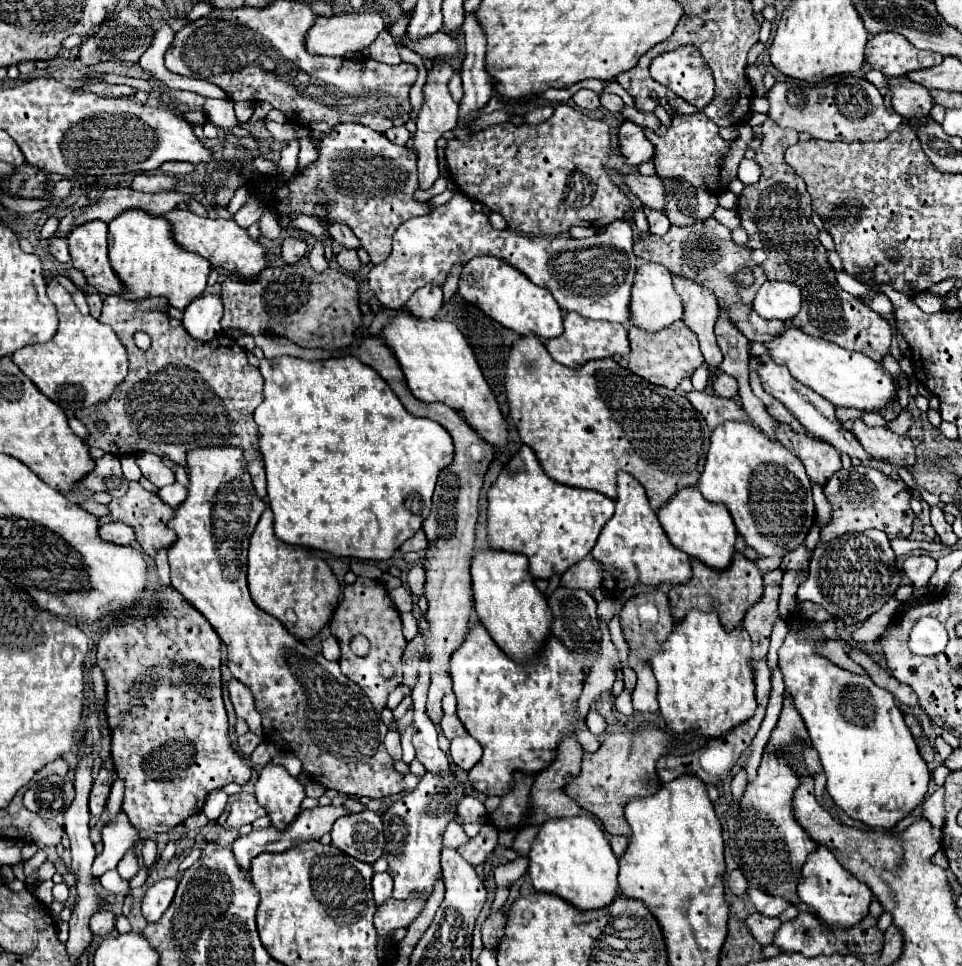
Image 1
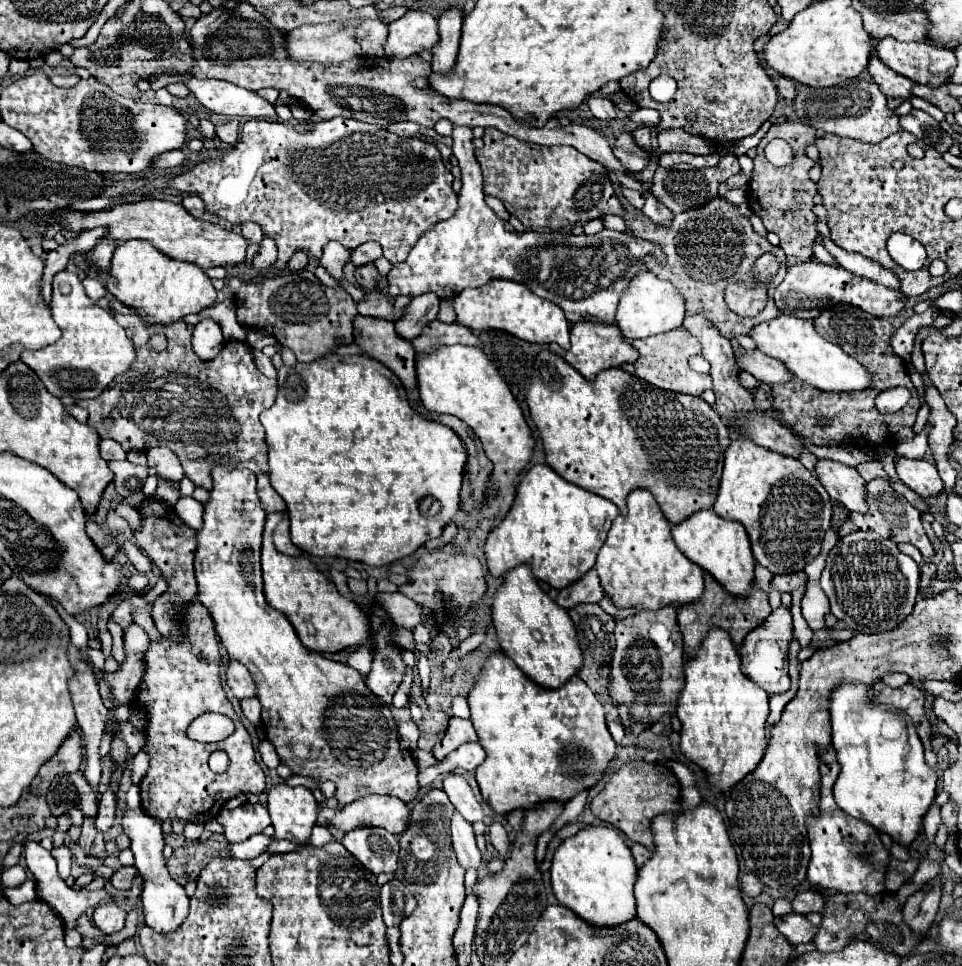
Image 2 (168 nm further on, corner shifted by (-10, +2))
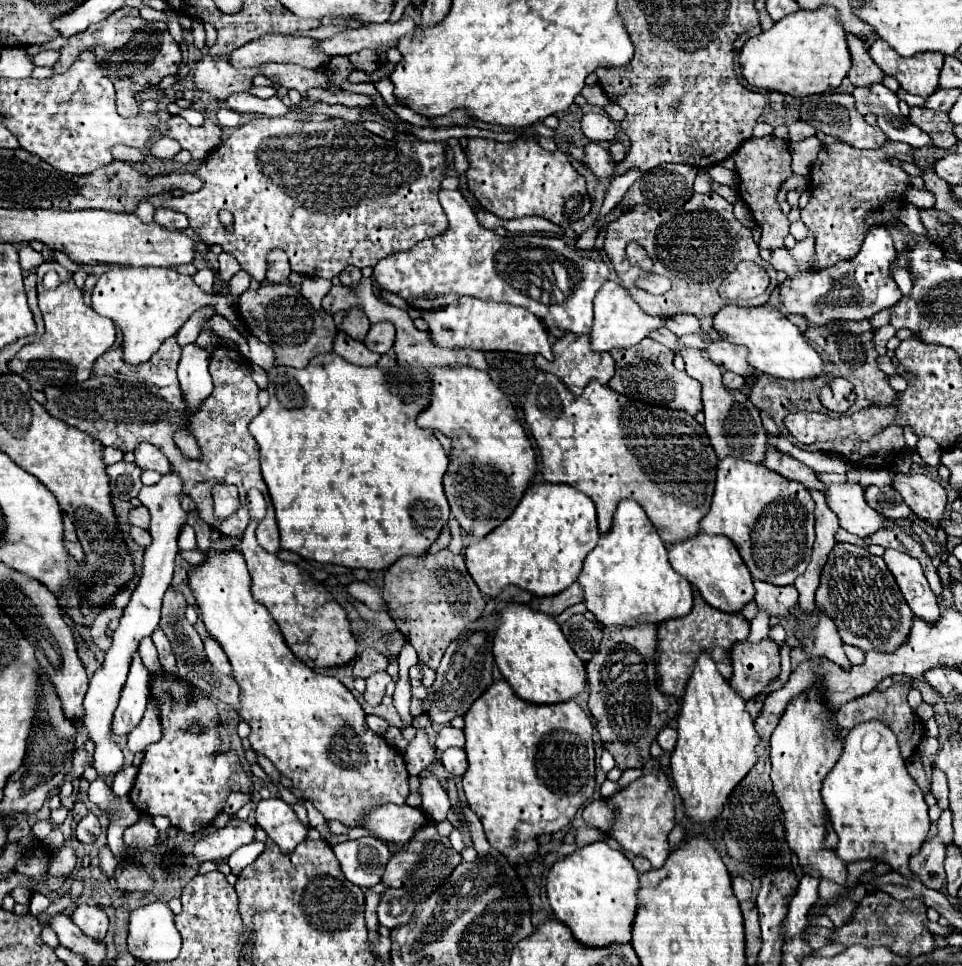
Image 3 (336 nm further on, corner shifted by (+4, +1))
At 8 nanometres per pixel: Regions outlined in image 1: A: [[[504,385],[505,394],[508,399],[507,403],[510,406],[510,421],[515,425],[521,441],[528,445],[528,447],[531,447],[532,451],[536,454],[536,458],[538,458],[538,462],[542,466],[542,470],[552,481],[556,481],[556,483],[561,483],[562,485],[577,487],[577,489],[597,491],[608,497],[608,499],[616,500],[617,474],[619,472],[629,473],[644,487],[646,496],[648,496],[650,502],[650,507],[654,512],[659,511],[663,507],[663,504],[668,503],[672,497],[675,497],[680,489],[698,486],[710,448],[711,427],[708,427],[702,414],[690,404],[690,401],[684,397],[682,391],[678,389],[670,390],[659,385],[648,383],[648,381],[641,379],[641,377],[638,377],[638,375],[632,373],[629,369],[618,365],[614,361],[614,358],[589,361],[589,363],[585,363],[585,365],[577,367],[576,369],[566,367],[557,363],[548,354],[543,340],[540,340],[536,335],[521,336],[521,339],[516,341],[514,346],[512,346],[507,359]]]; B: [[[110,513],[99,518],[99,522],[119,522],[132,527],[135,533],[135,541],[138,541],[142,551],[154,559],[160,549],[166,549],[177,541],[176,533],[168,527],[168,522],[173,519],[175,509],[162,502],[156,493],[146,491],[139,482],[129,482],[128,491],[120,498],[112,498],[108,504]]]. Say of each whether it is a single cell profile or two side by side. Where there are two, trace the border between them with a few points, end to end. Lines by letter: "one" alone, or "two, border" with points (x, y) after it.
A: one
B: one

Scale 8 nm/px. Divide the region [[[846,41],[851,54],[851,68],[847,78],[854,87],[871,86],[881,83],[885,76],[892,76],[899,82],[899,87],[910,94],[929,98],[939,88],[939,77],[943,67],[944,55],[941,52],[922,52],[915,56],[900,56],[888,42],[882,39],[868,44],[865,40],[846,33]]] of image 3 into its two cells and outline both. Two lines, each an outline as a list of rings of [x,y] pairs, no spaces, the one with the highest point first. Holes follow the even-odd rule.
[[[846,33],[846,41],[851,54],[851,68],[848,71],[848,80],[852,82],[854,87],[881,83],[885,74],[868,53],[869,44],[850,33]]]
[[[882,39],[869,44],[868,53],[885,76],[892,76],[899,87],[910,94],[929,98],[939,88],[944,55],[941,52],[922,52],[915,56],[900,56]]]

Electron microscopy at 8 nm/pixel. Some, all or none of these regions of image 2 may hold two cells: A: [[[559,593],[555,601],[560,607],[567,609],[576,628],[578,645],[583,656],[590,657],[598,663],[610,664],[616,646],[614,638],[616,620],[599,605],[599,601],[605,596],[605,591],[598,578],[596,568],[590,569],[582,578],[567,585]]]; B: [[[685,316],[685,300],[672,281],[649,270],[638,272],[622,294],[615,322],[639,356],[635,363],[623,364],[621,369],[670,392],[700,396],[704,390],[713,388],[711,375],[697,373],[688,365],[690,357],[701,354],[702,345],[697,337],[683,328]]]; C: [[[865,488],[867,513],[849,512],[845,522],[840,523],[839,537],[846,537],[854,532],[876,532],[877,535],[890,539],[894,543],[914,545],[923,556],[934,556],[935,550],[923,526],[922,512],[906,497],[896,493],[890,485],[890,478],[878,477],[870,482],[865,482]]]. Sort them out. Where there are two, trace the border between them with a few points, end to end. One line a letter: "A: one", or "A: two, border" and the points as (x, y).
A: two, border (598, 603), (581, 602), (567, 610)
B: two, border (682, 326), (644, 338), (634, 338), (630, 341)
C: one

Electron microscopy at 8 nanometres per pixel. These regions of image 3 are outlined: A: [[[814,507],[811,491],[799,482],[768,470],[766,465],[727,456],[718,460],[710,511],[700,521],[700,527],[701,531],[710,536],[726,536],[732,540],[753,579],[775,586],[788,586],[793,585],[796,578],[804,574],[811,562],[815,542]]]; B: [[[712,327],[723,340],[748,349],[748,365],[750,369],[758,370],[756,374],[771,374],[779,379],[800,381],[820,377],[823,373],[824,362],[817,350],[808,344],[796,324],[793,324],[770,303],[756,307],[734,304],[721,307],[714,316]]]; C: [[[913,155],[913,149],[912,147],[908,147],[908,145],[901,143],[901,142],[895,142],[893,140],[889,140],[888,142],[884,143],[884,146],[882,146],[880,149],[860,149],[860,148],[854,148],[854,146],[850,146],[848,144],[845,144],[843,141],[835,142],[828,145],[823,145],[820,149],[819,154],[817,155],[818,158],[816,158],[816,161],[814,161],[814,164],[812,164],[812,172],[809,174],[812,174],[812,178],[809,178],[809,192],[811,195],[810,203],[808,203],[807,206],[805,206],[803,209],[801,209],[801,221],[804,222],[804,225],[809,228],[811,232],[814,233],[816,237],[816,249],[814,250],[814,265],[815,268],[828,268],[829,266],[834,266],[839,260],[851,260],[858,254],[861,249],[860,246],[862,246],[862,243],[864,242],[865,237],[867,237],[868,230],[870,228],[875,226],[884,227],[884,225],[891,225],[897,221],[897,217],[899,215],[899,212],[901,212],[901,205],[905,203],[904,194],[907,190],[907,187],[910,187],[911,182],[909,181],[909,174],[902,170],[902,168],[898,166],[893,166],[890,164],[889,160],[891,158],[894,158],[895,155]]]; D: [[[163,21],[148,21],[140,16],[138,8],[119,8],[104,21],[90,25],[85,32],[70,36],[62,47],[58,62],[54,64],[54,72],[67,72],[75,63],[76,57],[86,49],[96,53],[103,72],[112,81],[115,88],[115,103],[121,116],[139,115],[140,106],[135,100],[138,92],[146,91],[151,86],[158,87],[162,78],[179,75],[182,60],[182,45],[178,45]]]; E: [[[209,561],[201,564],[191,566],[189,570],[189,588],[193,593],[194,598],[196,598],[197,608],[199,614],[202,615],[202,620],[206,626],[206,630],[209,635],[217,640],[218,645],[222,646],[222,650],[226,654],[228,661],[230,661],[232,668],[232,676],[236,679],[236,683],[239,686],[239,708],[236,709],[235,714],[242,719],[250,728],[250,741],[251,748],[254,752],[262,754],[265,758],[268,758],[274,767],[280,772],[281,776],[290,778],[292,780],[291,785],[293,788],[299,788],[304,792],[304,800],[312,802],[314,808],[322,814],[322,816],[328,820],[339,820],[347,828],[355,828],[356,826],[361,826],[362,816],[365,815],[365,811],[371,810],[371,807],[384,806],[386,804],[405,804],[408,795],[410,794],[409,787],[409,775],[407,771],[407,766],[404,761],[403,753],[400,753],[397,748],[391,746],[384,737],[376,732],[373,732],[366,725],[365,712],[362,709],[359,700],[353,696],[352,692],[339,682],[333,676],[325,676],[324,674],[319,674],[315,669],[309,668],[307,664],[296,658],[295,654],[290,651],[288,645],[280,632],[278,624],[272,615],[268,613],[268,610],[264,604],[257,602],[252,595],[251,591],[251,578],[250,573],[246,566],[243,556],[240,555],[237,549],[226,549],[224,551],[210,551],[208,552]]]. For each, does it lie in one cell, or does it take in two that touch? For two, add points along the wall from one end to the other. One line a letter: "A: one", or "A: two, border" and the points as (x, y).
A: one
B: one
C: one
D: one
E: one

